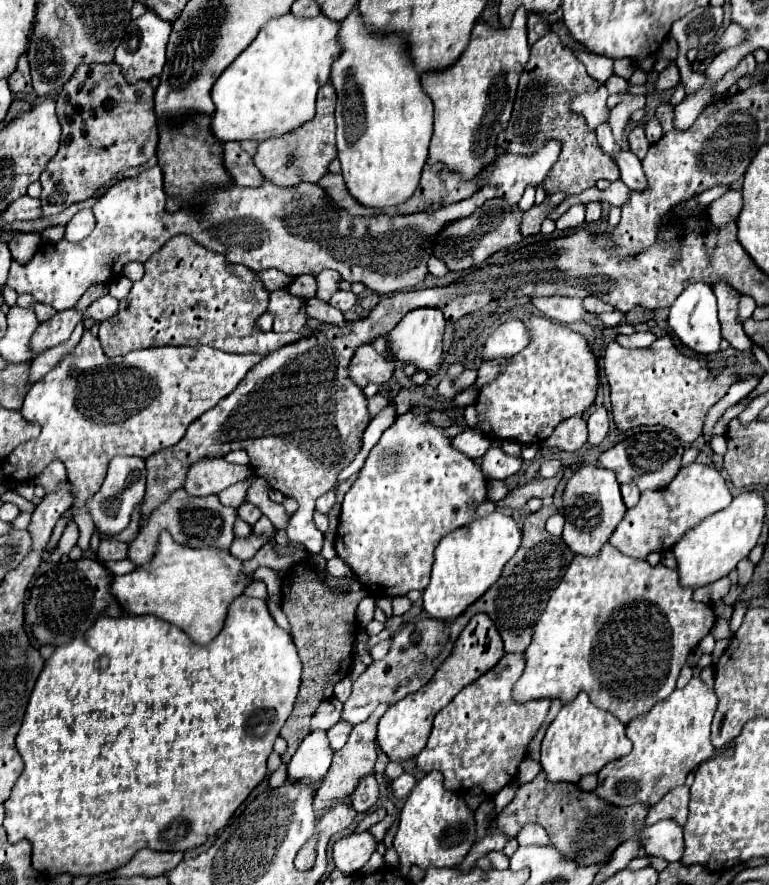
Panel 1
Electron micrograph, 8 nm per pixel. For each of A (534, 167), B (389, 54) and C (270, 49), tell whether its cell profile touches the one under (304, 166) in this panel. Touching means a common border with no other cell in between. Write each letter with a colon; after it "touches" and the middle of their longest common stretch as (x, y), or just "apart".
A: touches (289, 186)
B: touches (334, 117)
C: touches (303, 123)

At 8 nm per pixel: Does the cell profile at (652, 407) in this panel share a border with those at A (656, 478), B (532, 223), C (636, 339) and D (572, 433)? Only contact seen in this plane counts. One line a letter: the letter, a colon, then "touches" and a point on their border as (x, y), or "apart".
A: touches (675, 434)
B: apart
C: touches (634, 348)
D: apart

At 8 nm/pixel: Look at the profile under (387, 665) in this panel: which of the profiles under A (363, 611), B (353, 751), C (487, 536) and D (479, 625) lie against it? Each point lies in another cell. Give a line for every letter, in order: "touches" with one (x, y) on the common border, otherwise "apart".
A: apart
B: touches (371, 713)
C: touches (437, 618)
D: touches (429, 681)

